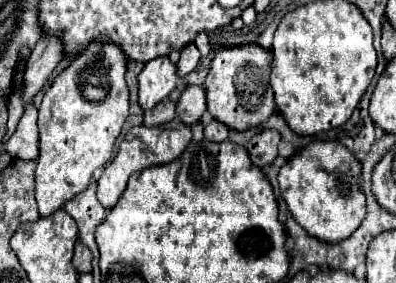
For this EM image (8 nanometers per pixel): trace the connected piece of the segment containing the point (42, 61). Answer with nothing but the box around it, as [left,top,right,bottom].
[22,35,62,105]

